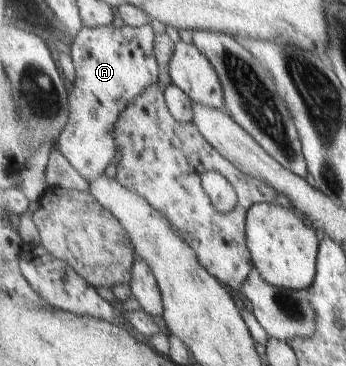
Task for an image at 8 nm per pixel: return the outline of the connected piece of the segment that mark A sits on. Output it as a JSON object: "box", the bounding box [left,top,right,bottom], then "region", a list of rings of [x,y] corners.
{"box":[57,23,161,183],"region":[[[151,23],[141,28],[83,26],[71,45],[75,79],[69,93],[69,118],[57,145],[73,168],[89,183],[103,175],[109,164],[117,161],[114,128],[119,115],[150,84],[160,82],[161,66],[155,56],[155,37]]]}

